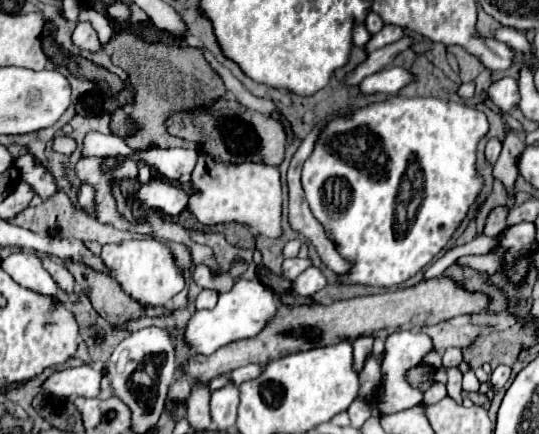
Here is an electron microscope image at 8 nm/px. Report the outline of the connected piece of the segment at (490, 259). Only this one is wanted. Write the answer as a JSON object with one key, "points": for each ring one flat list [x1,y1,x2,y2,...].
{"points":[[499,250,497,254,485,254,485,256,461,256,455,264,457,266,469,266,477,272,485,272,485,274,495,274,499,270,499,260,501,260,503,250]]}

